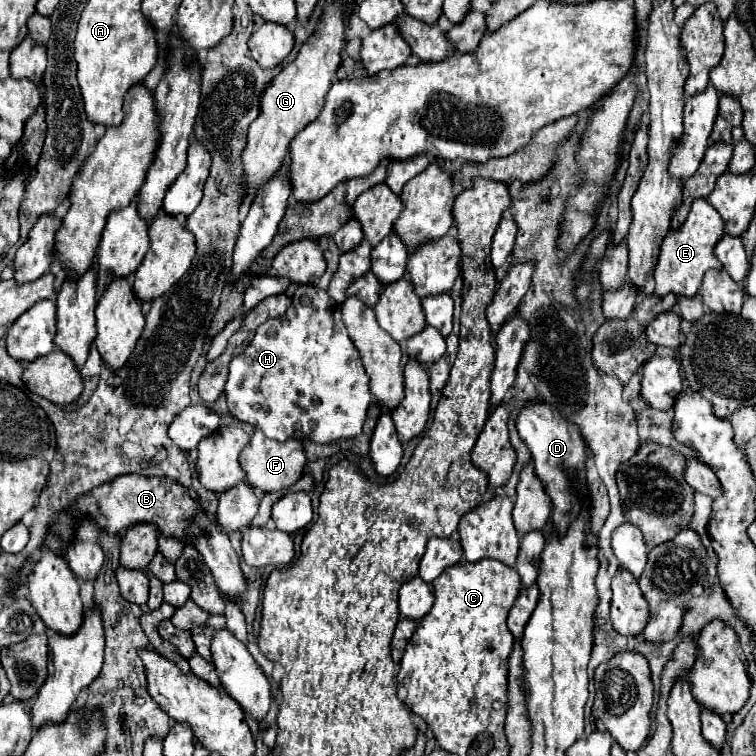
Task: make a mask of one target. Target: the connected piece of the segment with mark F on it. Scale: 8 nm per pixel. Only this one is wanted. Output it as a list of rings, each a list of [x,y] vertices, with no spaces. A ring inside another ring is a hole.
[[[255,431],[251,437],[251,443],[243,449],[239,463],[241,463],[241,469],[245,471],[245,481],[253,489],[261,489],[263,493],[275,493],[291,487],[303,475],[303,467],[307,459],[303,455],[301,441],[285,441],[283,445],[277,445],[277,441],[271,441],[263,437],[263,433]]]

